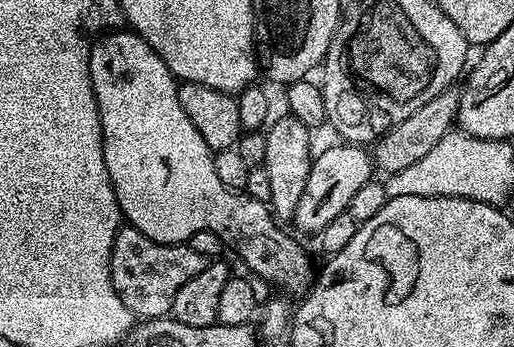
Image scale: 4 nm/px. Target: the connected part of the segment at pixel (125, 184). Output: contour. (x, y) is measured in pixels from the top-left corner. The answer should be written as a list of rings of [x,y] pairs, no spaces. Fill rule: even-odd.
[[[110,30],[99,36],[98,39],[94,41],[94,46],[90,54],[90,81],[92,82],[92,90],[94,91],[94,97],[98,103],[98,113],[100,114],[104,166],[108,166],[108,178],[112,182],[114,193],[118,199],[118,209],[122,211],[122,215],[128,221],[129,227],[140,230],[145,236],[161,244],[181,244],[188,242],[192,238],[192,234],[196,234],[200,230],[208,230],[212,234],[216,234],[216,238],[220,238],[223,245],[225,245],[229,251],[231,248],[232,251],[238,252],[239,258],[242,259],[260,279],[266,280],[270,276],[271,282],[274,283],[276,287],[283,288],[286,292],[299,291],[298,293],[303,291],[304,286],[309,286],[314,283],[316,279],[316,268],[310,265],[309,254],[286,233],[287,229],[277,223],[269,211],[264,210],[263,201],[245,195],[241,191],[224,186],[224,182],[220,182],[220,177],[216,174],[216,166],[214,165],[214,157],[211,155],[210,147],[206,145],[204,138],[200,138],[196,126],[192,126],[192,121],[188,119],[188,114],[184,114],[184,106],[180,106],[180,98],[178,97],[179,81],[170,75],[168,66],[160,58],[160,54],[156,54],[156,50],[152,50],[152,46],[148,46],[148,42],[144,42],[144,38],[137,36],[133,30]]]

